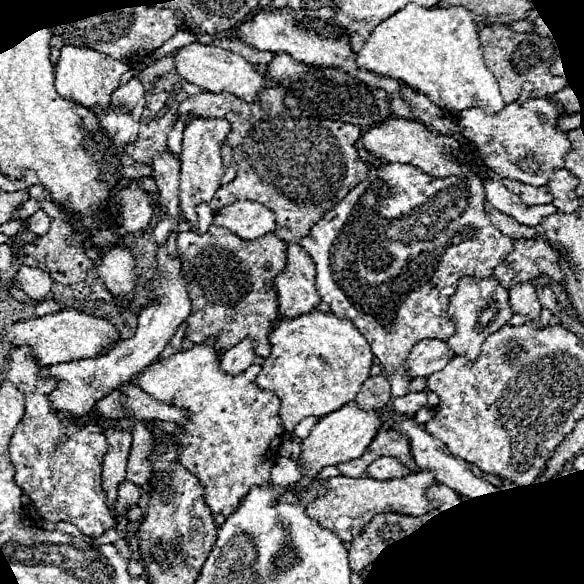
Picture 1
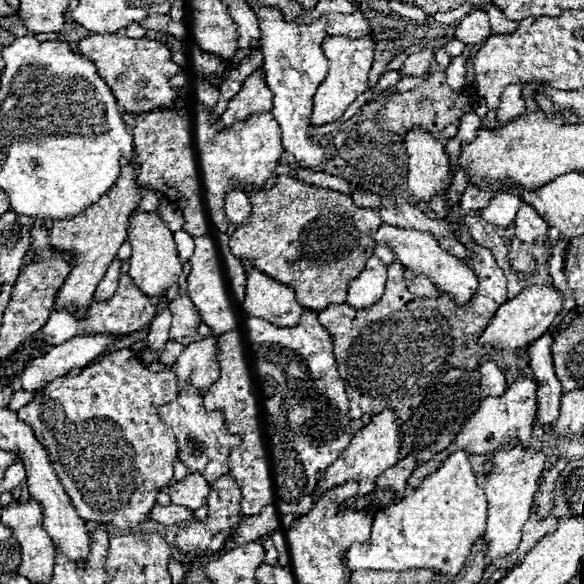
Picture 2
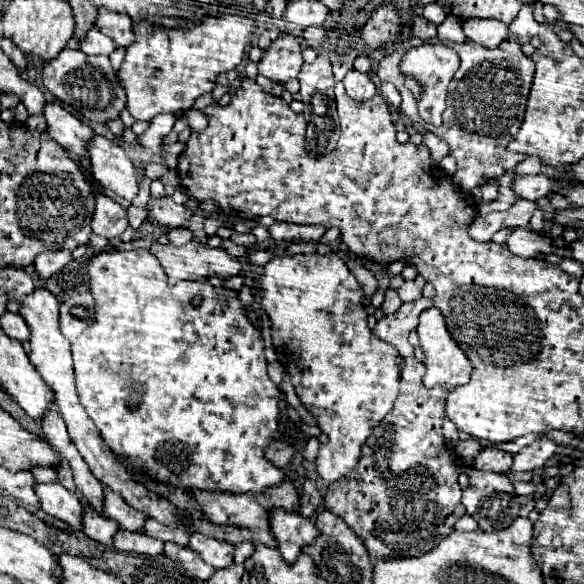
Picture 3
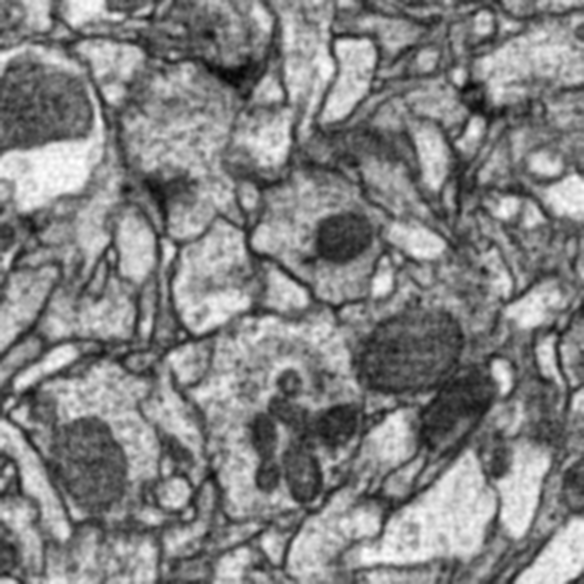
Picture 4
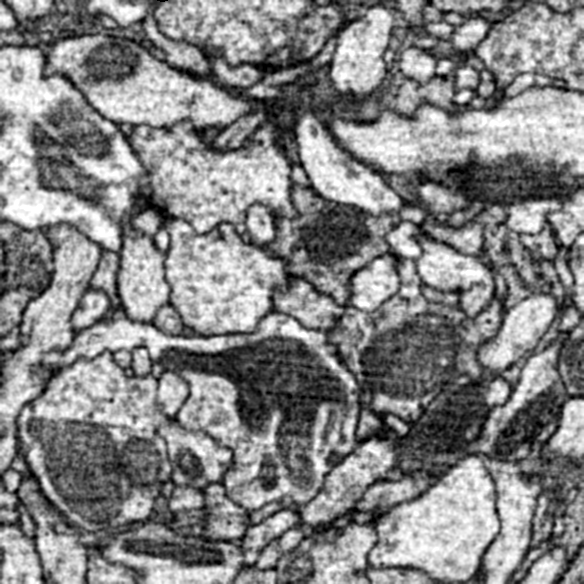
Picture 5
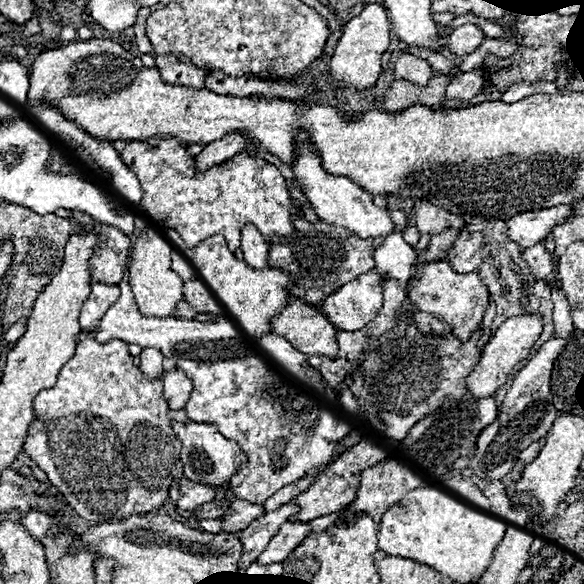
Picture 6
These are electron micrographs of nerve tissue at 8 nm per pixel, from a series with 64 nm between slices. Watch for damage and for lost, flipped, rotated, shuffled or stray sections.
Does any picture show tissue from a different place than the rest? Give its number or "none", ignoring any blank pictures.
3

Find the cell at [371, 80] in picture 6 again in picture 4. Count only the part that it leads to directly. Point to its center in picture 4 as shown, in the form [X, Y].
[358, 60]

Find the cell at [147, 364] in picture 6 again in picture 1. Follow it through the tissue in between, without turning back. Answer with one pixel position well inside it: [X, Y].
[410, 402]

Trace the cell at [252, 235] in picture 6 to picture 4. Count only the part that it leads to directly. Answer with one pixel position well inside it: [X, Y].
[249, 193]

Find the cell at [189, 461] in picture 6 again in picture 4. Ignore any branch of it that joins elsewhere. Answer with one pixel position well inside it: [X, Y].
[176, 420]

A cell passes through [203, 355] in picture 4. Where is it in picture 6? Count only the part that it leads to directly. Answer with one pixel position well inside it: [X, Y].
[178, 388]

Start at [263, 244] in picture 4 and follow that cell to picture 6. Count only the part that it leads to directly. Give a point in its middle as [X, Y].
[321, 259]

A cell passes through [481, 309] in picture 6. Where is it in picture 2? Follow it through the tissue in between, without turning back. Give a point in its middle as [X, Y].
[415, 250]

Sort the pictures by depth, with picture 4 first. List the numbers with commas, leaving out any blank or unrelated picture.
4, 2, 1, 5, 6

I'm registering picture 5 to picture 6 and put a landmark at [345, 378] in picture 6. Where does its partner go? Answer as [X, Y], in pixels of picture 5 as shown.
[362, 357]

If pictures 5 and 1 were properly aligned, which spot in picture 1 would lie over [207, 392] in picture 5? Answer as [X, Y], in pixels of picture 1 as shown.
[419, 324]

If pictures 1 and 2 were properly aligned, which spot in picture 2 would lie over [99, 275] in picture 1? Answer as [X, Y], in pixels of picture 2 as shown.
[385, 129]

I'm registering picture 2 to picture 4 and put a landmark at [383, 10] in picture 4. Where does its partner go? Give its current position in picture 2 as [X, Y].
[377, 11]

